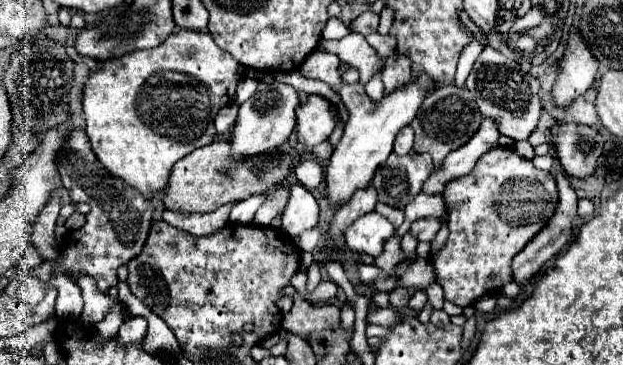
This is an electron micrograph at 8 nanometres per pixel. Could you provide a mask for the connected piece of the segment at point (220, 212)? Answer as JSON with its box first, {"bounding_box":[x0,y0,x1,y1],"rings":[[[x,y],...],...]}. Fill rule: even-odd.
{"bounding_box":[163,203,235,235],"rings":[[[235,203],[223,205],[221,209],[215,209],[213,213],[173,213],[169,209],[165,209],[163,219],[183,231],[189,231],[193,235],[209,235],[221,227],[225,227],[229,223],[229,211],[233,209]]]}

